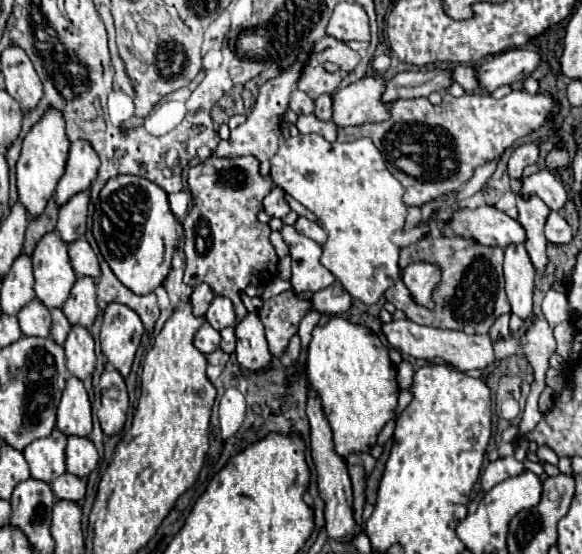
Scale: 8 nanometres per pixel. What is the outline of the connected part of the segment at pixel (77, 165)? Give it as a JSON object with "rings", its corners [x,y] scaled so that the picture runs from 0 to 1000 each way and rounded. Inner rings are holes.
{"rings":[[[143,253],[125,256],[112,314],[101,325],[91,354],[98,375],[115,368],[129,350],[153,343],[156,329],[167,321],[167,303],[170,303],[167,274],[160,274],[160,267],[153,267],[153,260],[146,260]]]}

